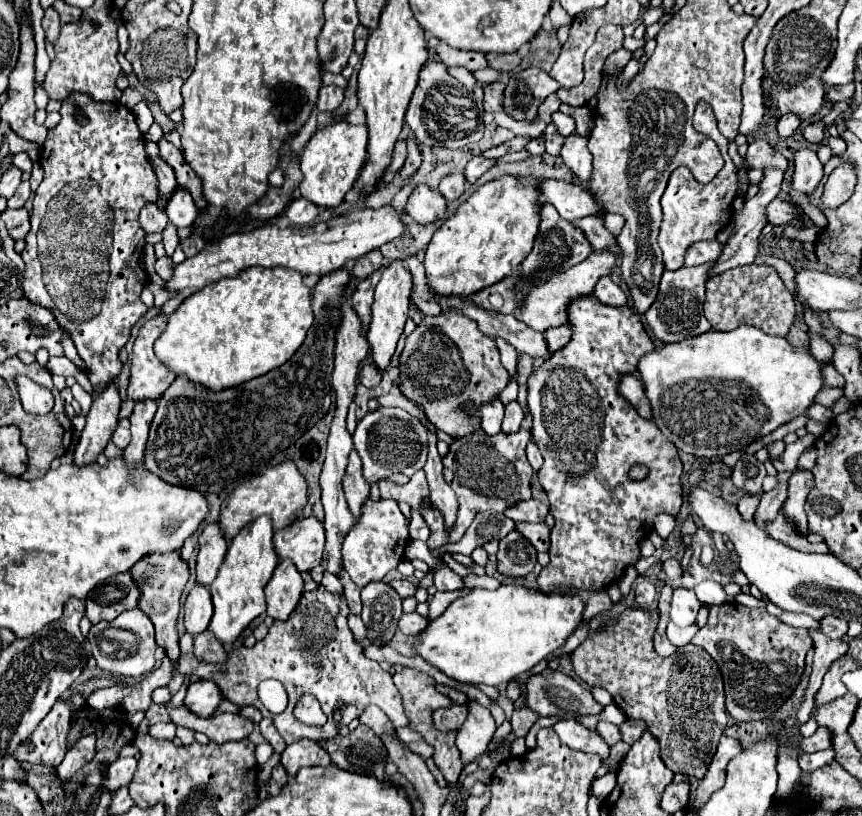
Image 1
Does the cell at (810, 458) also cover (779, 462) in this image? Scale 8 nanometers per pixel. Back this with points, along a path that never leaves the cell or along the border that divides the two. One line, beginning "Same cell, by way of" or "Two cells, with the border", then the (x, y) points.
Two cells, with the border (796, 470), (797, 462), (800, 458), (800, 455), (806, 449), (812, 448), (814, 446)

